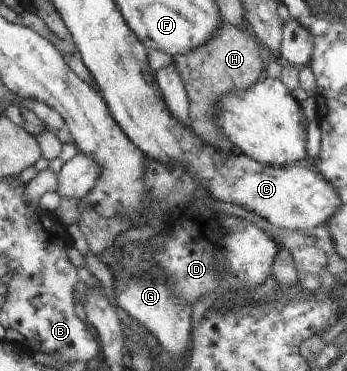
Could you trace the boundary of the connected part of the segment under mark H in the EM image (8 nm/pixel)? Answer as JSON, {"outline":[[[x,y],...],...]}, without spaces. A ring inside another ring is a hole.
{"outline":[[[222,18],[219,31],[213,32],[207,43],[201,44],[183,55],[174,55],[173,63],[182,77],[189,98],[190,128],[206,143],[222,154],[242,155],[225,138],[215,123],[217,100],[234,89],[245,89],[257,82],[265,68],[260,57],[261,46],[254,34],[243,31]]]}

